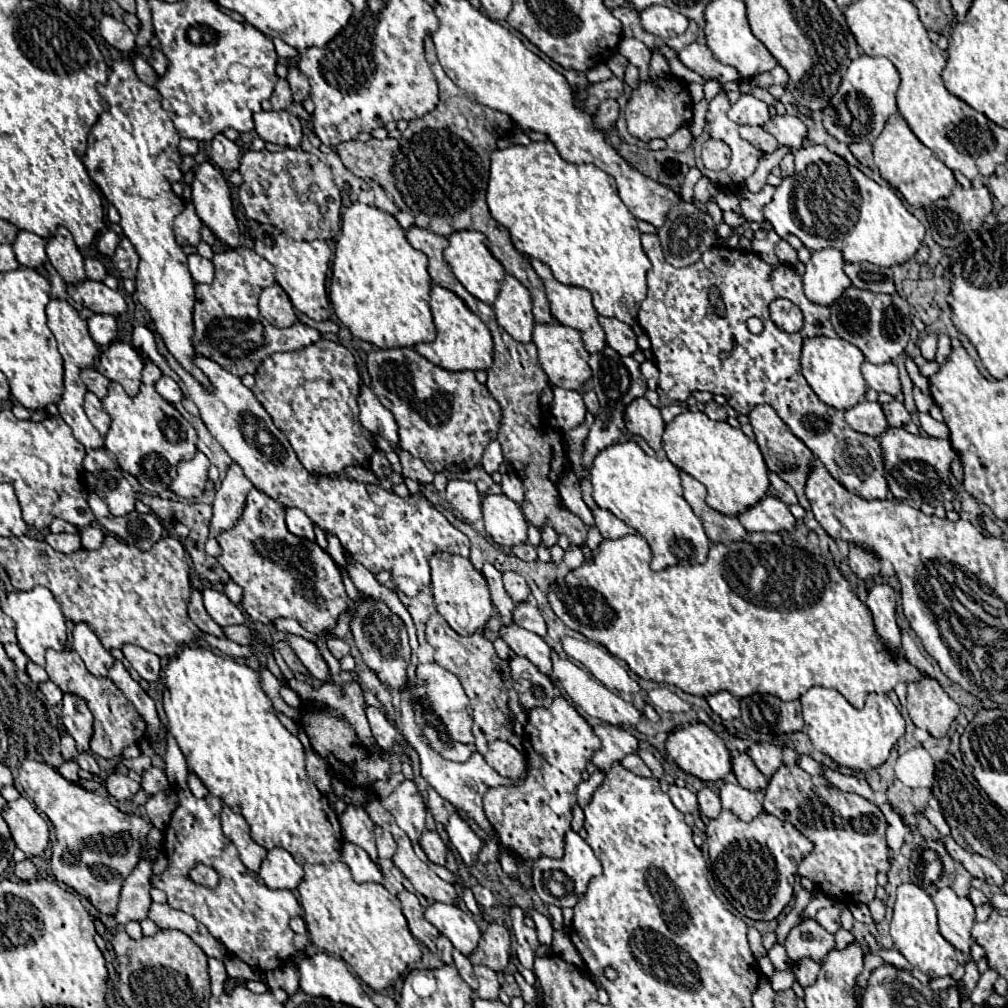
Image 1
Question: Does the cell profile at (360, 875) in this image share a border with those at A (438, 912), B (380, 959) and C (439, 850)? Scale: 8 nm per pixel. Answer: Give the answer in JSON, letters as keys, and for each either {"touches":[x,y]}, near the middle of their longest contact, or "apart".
{"A":"apart","B":{"touches":[354,879]},"C":"apart"}

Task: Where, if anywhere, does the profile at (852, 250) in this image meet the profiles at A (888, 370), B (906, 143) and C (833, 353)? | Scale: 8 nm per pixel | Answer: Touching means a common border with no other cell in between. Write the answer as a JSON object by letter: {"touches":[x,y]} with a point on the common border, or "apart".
{"A":"apart","B":{"touches":[896,190]},"C":"apart"}

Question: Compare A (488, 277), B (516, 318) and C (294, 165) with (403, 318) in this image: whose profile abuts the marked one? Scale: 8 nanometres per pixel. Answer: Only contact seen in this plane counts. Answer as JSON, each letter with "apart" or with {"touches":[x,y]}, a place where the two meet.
{"A":"apart","B":"apart","C":{"touches":[341,223]}}

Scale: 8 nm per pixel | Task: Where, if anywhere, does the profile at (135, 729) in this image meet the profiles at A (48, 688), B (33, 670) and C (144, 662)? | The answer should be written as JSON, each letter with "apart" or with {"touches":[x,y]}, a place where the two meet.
{"A":{"touches":[57,685]},"B":{"touches":[46,672]},"C":"apart"}

